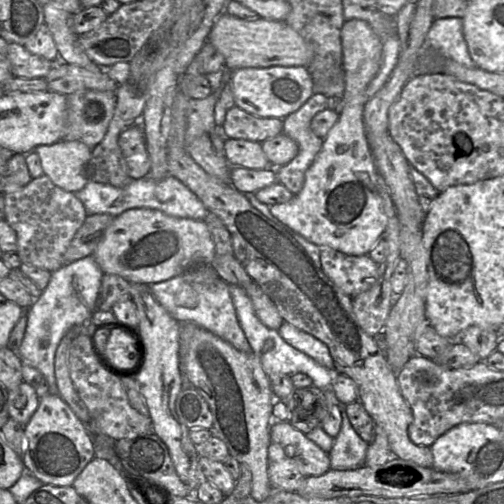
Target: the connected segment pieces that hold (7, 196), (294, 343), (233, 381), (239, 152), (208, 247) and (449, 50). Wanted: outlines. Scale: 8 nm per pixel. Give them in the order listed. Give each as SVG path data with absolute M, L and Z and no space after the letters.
M42 175L26 186L3 194L5 221L17 235L17 251L21 263L55 272L63 264L63 257L74 235L84 223L87 212L74 193L56 186L51 179Z
M287 322L281 325L278 333L289 345L311 357L318 364L328 369L334 369L329 348L319 339Z
M199 328L191 339L185 357L185 380L196 388L208 403L213 416L212 434L226 444L229 454L240 465L246 465L250 470L252 497L258 502L266 500L272 491L268 478L268 448L271 442L270 427L273 423L272 408L276 399L259 357L254 352L241 352L212 332Z
M228 138L224 142L224 150L231 166L249 169L264 169L271 166L259 142Z
M135 208L114 217L90 256L104 274L119 275L131 284L152 285L197 265L210 265L216 251L204 220L172 217L156 209Z
M460 17L434 19L425 38L423 52L426 49L431 49L441 56L452 59L465 67L477 67L469 55L467 44L463 36L463 20Z

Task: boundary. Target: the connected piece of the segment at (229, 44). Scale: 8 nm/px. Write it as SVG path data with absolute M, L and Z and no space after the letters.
M223 12L216 18L207 42L211 43L223 55L224 67L231 71L246 67L307 67L313 58L313 51L306 41L285 21L260 17L255 20L244 20Z

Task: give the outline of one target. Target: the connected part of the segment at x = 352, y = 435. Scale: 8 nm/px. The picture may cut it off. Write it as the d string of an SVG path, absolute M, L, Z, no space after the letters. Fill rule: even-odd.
M341 405L340 411L341 428L329 452L330 470L355 470L364 466L369 444L353 429L345 412L345 405Z

